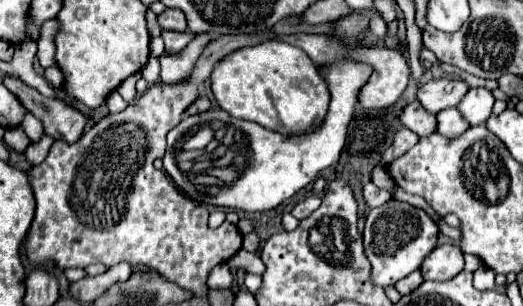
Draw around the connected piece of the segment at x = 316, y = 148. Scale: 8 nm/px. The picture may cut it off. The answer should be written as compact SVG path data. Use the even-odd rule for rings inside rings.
M346 60L346 62L332 64L332 68L326 66L320 72L322 72L324 80L328 82L332 100L330 100L326 120L318 132L314 132L310 136L304 134L304 136L288 138L288 136L282 136L268 128L262 128L256 122L232 118L232 116L228 116L228 112L224 112L220 108L208 110L208 112L196 114L196 116L186 116L176 128L172 128L168 132L168 148L166 148L168 156L176 156L176 150L170 144L176 144L180 140L180 136L186 134L186 130L190 130L192 126L196 126L200 122L220 120L224 124L232 124L234 128L238 128L240 132L244 132L248 136L248 152L250 152L248 164L244 164L244 172L240 172L240 176L232 184L226 184L224 188L220 188L220 192L216 192L216 196L212 196L212 176L192 176L192 180L198 178L204 182L204 184L196 184L190 180L190 176L186 172L180 172L174 158L166 160L166 154L164 154L162 162L164 162L166 174L176 182L178 188L182 188L182 192L186 192L192 200L202 200L202 204L212 204L218 208L234 208L234 210L242 210L242 212L266 212L266 210L276 208L278 204L288 200L292 194L302 190L306 184L316 180L324 168L330 168L338 162L340 152L344 148L346 130L352 120L354 106L358 102L358 90L368 80L372 68L366 64L354 62L354 60ZM196 188L200 188L200 192L196 192Z

